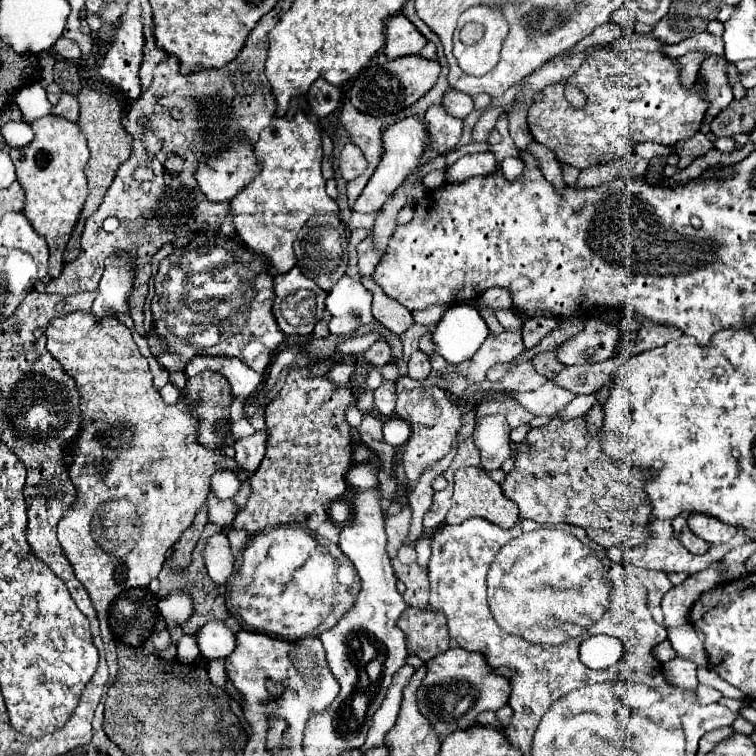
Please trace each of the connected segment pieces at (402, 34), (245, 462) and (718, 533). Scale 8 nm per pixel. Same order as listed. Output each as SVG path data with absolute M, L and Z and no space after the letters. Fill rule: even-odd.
M403 14L389 18L385 36L385 56L389 60L419 54L419 50L427 44L425 36Z
M255 432L253 436L241 438L233 444L235 460L247 474L253 474L261 464L265 456L265 444L267 444L267 432Z
M691 514L687 522L691 532L709 544L729 542L737 532L735 526L725 526L723 522L717 522L715 518L709 518L705 514Z

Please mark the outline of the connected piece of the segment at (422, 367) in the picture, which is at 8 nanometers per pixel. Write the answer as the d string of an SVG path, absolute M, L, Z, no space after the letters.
M415 352L411 354L411 360L409 360L409 372L407 376L413 378L413 380L425 380L431 372L431 360L425 352Z

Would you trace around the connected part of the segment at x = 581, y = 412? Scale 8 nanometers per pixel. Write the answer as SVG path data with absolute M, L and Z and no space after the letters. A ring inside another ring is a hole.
M579 394L579 396L575 396L565 408L561 408L555 416L561 418L561 420L573 420L573 418L577 418L577 416L585 416L585 414L589 412L589 408L591 408L595 402L599 402L599 400L601 400L601 398L595 396L595 394Z

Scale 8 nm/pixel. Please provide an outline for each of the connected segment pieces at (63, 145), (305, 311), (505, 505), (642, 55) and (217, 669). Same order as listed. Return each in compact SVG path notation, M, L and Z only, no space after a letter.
M43 116L31 122L35 138L29 146L11 150L11 160L17 166L17 182L25 192L23 214L31 222L37 234L47 240L49 246L49 276L57 278L63 270L63 250L69 242L77 216L89 194L85 164L89 160L89 148L83 132L75 122L61 116Z
M297 266L285 274L277 274L275 276L273 314L277 318L279 328L285 334L311 334L313 326L323 318L325 298L327 298L327 292L321 290L313 280L305 278Z
M475 466L459 468L455 472L455 480L453 482L455 482L455 492L453 492L453 506L449 508L447 518L445 518L447 524L461 524L463 520L473 518L473 516L485 518L485 520L489 520L489 522L493 522L493 524L497 524L501 528L513 528L519 522L517 504L503 496L501 486L491 480L487 470L475 468Z
M595 50L579 66L579 70L575 70L567 78L567 84L579 88L587 96L587 104L583 108L571 106L569 100L565 98L565 84L563 82L551 84L543 88L541 98L533 102L527 114L527 124L533 138L555 152L559 164L569 164L579 170L631 156L635 152L635 146L641 142L657 142L663 146L673 146L679 140L691 138L701 130L705 112L709 108L709 102L703 98L703 94L699 94L701 86L695 84L691 90L685 90L679 84L677 60L667 58L661 52L631 50L617 54L611 50Z
M211 660L209 662L209 678L211 678L211 682L213 682L213 686L217 688L217 690L221 690L227 698L231 698L229 696L229 692L227 692L227 688L225 688L225 664L223 664L223 660Z

